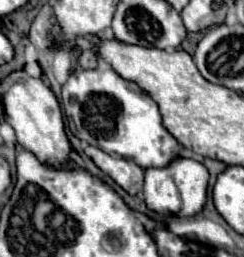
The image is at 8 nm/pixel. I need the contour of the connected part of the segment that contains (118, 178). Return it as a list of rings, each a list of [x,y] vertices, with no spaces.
[[[84,145],[84,153],[98,165],[100,171],[110,175],[128,195],[136,195],[142,191],[144,171],[134,161],[110,157],[108,153],[104,153],[102,149],[92,147],[92,145]]]

